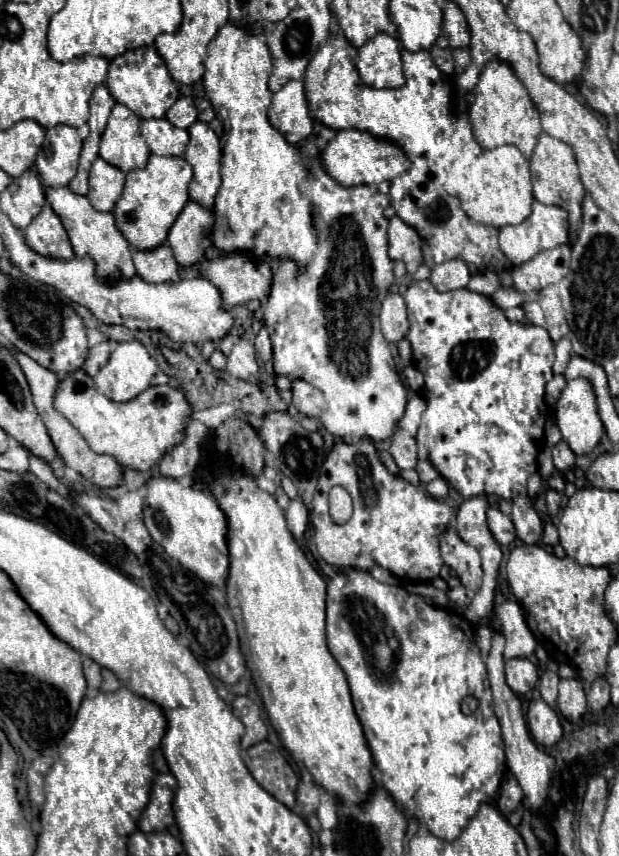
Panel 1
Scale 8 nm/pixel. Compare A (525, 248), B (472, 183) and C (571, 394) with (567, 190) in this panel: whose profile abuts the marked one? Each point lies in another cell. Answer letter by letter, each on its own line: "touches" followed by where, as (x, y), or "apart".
A: touches (563, 209)
B: touches (531, 179)
C: apart

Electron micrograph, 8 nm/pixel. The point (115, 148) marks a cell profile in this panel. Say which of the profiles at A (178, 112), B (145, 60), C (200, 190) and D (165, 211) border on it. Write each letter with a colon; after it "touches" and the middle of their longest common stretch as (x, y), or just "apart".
A: apart
B: touches (129, 109)
C: apart
D: touches (139, 167)

